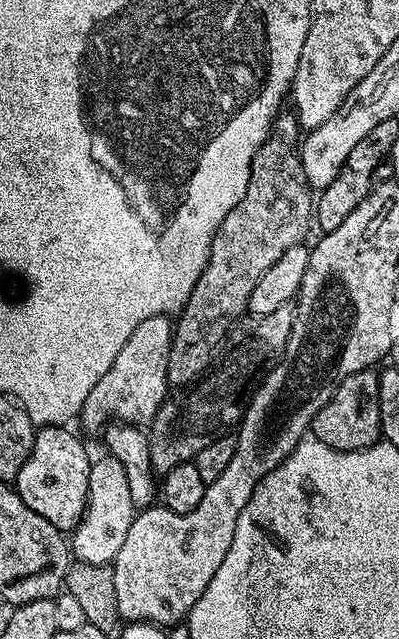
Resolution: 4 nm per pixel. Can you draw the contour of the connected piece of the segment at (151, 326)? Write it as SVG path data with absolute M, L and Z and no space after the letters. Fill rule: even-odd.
M169 316L141 321L128 335L128 343L120 347L120 355L116 355L112 367L100 375L100 383L88 391L80 414L83 427L102 431L110 422L149 426L168 396L168 355L173 338L174 325Z

